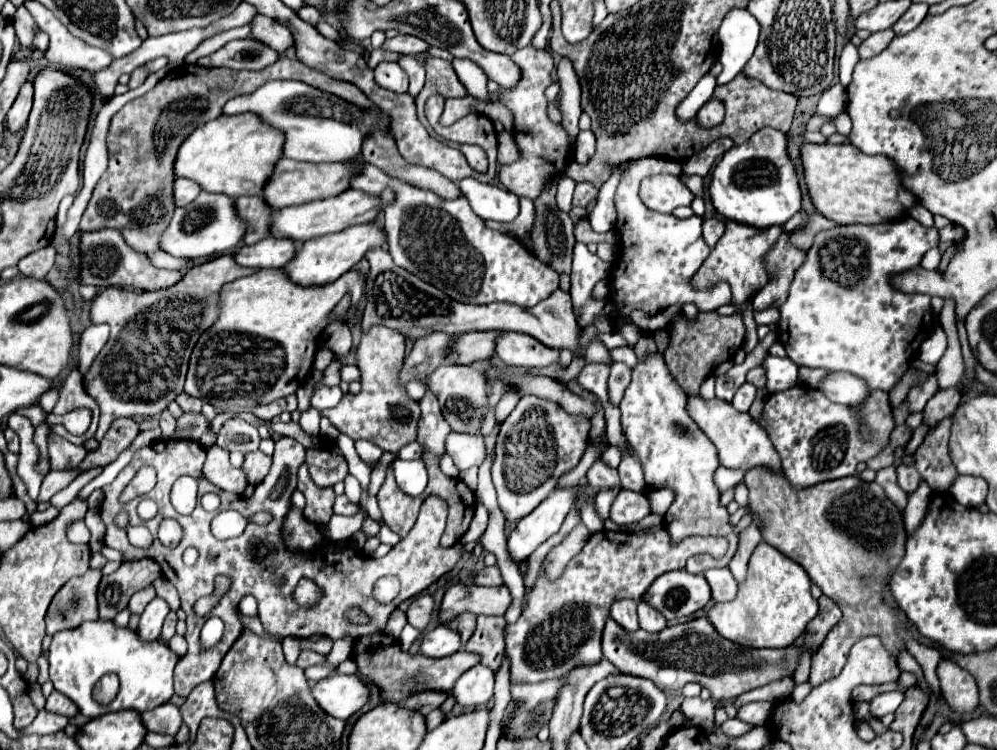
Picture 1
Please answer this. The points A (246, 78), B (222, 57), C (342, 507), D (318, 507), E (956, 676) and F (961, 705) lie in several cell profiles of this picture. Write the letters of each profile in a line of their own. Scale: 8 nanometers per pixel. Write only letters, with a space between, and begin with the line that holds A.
A
B
C
D
E F

